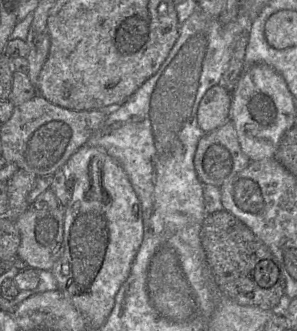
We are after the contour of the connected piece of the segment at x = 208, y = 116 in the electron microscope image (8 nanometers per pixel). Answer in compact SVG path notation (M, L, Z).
M221 84L211 87L205 93L197 113L198 124L205 133L219 128L230 120L231 102L231 93Z

